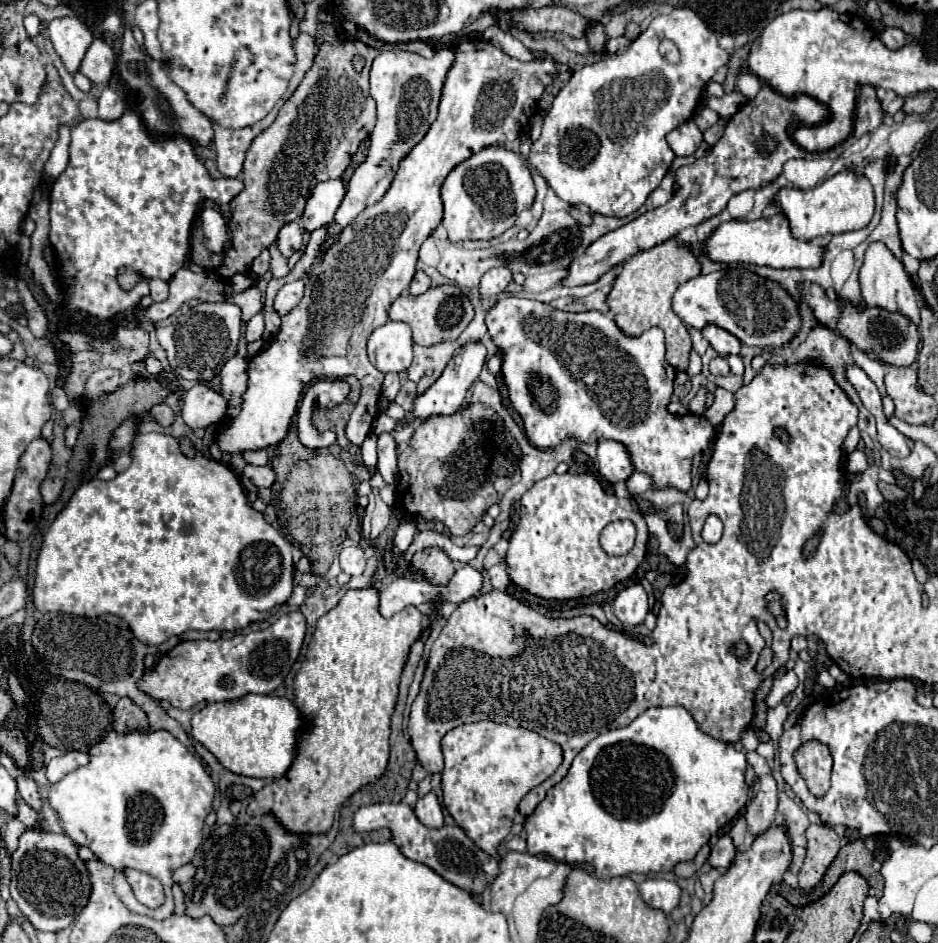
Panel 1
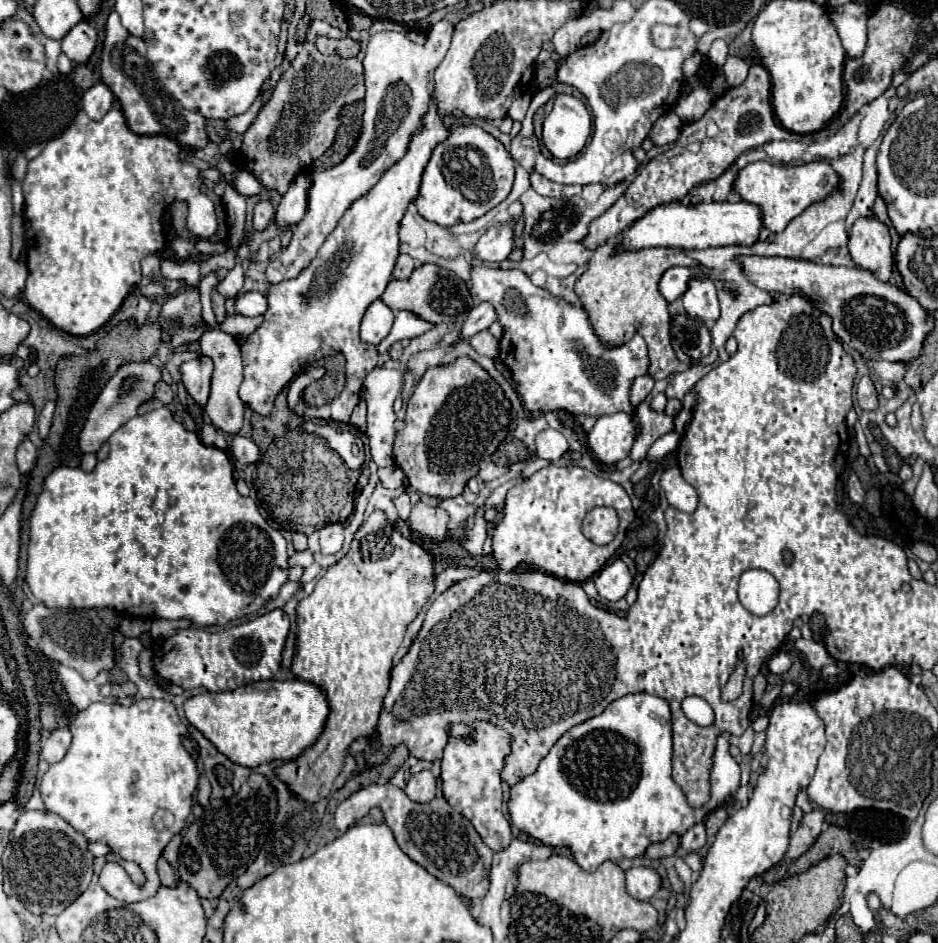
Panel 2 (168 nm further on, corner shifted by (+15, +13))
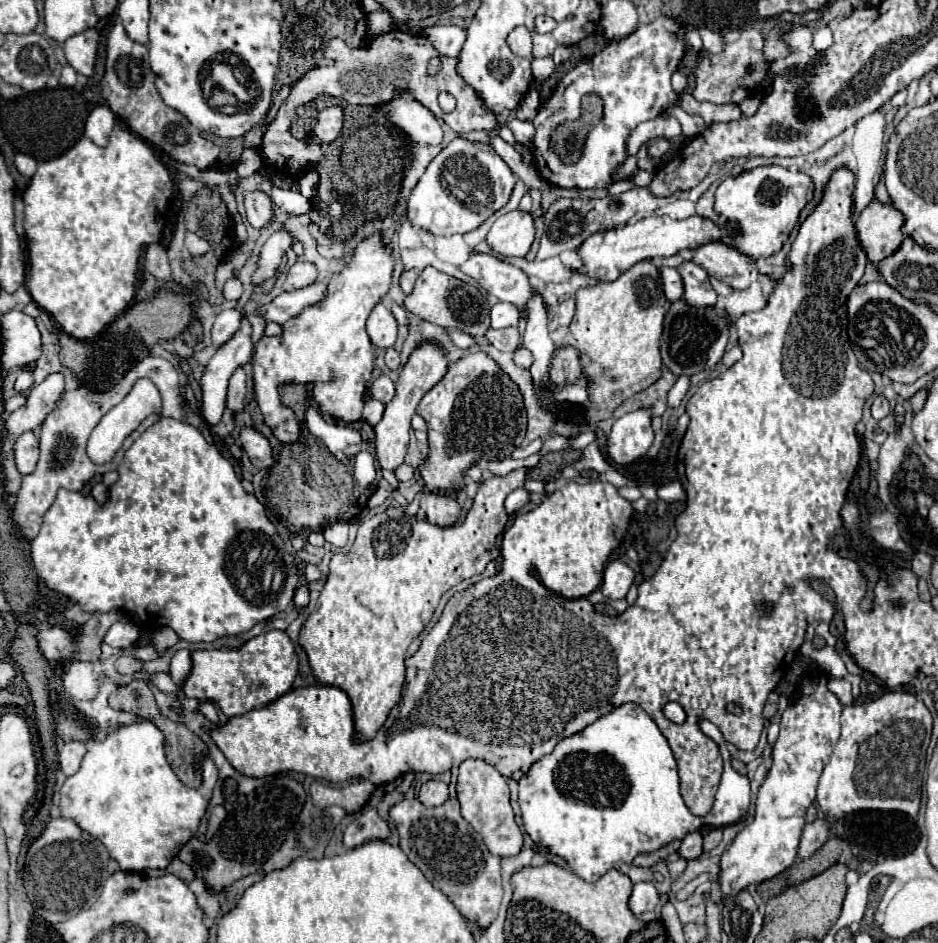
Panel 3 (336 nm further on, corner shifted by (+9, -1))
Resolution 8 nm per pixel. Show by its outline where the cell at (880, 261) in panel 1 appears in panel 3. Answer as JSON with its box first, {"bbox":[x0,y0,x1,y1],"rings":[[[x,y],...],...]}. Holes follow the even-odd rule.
{"bbox":[857,198,905,264],"rings":[[[877,198],[863,208],[857,220],[857,232],[871,262],[877,264],[899,248],[899,242],[903,240],[903,222],[905,216],[901,210],[893,204],[883,204]]]}

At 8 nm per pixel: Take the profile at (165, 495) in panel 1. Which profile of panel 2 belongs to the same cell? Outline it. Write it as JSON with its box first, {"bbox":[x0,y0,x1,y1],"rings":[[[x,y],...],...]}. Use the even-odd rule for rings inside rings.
{"bbox":[27,406,287,626],"rings":[[[163,406],[159,410],[135,416],[123,424],[109,438],[109,458],[97,462],[93,472],[83,472],[81,468],[55,468],[43,484],[43,492],[37,498],[35,510],[29,520],[29,548],[27,548],[27,586],[37,600],[47,608],[113,608],[131,616],[143,618],[191,618],[199,626],[227,624],[231,620],[255,614],[269,598],[277,598],[281,586],[287,582],[287,540],[271,528],[259,514],[257,504],[251,498],[241,496],[235,490],[233,466],[229,456],[213,446],[205,446],[197,432],[187,432],[179,422],[173,420],[171,412]]]}

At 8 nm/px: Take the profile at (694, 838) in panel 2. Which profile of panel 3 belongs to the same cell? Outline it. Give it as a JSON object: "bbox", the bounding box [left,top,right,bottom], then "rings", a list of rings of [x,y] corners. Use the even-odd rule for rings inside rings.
{"bbox":[679,832,703,860],"rings":[[[689,832],[683,840],[681,840],[681,848],[679,848],[679,854],[685,858],[685,860],[695,860],[703,854],[703,838],[701,838],[701,832]]]}

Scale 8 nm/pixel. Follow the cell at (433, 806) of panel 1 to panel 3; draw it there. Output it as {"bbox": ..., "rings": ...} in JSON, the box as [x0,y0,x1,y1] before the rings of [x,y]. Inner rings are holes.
{"bbox":[419,780,449,808],"rings":[[[429,780],[419,790],[419,800],[431,808],[441,806],[447,798],[449,798],[449,790],[447,790],[447,784],[441,780]]]}

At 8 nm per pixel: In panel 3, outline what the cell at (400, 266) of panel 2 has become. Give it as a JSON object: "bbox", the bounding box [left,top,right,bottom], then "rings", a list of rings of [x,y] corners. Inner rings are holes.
{"bbox":[399,270,417,294],"rings":[[[405,270],[405,272],[401,274],[401,280],[399,280],[401,290],[403,290],[405,294],[411,294],[415,280],[417,280],[417,272],[413,272],[413,270]]]}

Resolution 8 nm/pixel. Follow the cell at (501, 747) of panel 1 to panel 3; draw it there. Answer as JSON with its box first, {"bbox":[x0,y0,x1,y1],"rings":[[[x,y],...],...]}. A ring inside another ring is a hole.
{"bbox":[457,760,523,856],"rings":[[[465,760],[459,766],[457,798],[461,802],[463,818],[483,836],[485,846],[495,856],[515,856],[523,846],[523,834],[515,822],[513,808],[509,804],[507,780],[483,760]]]}

